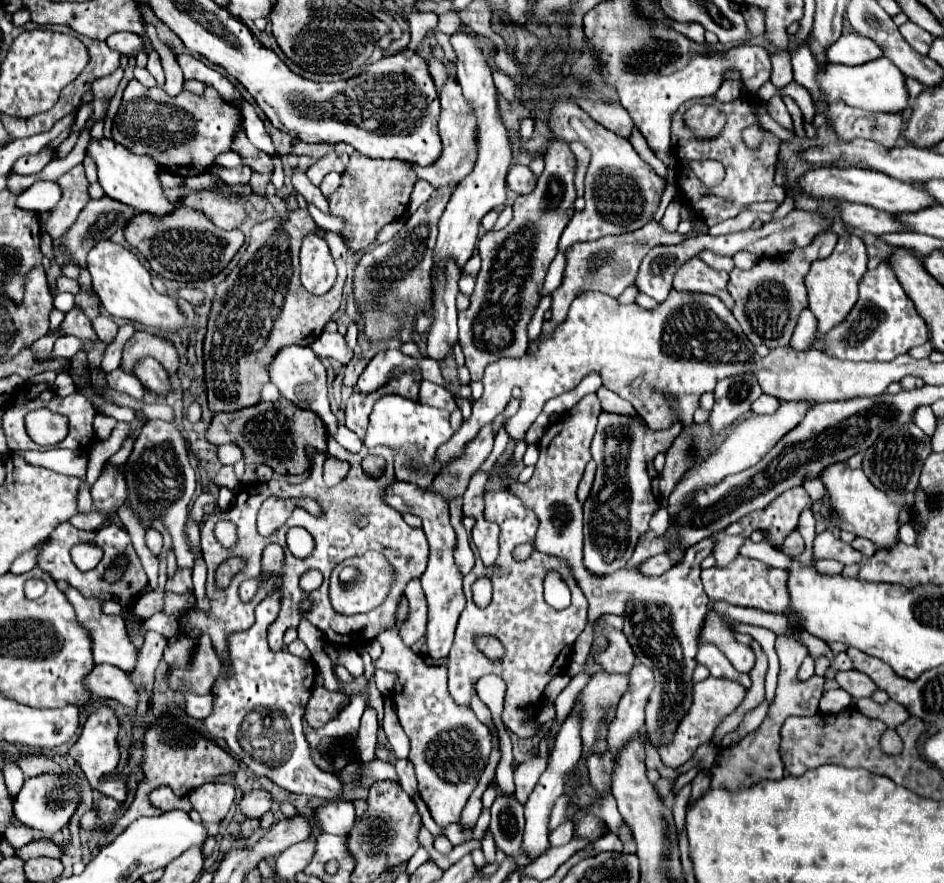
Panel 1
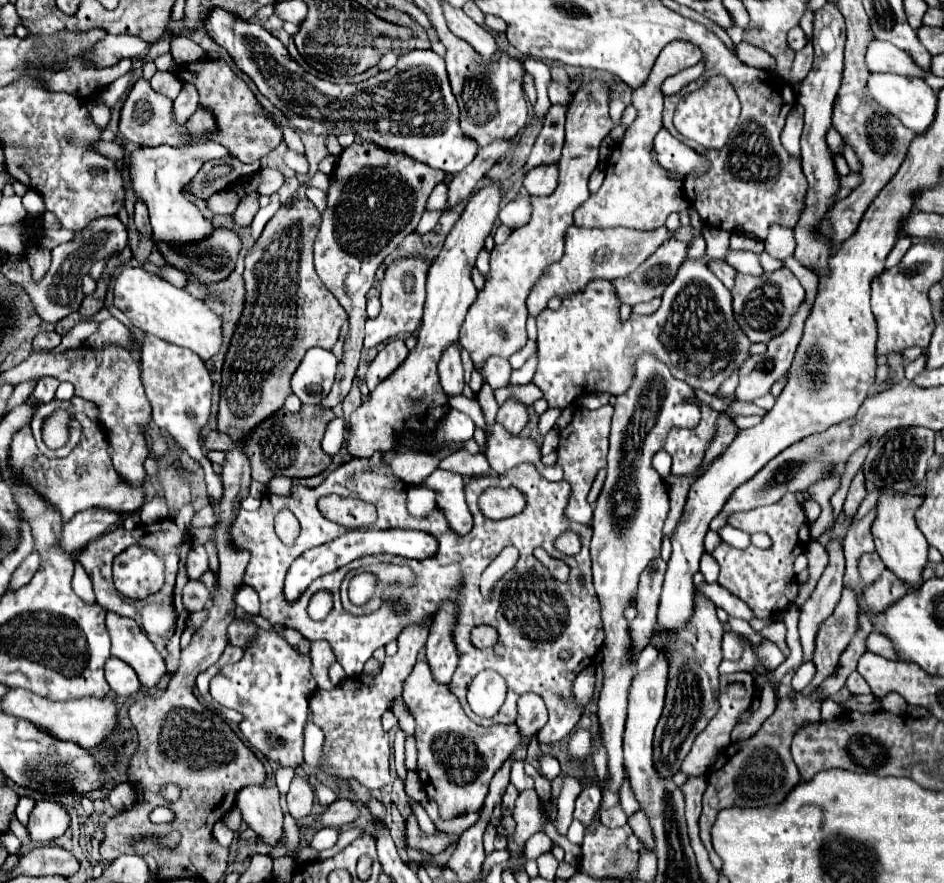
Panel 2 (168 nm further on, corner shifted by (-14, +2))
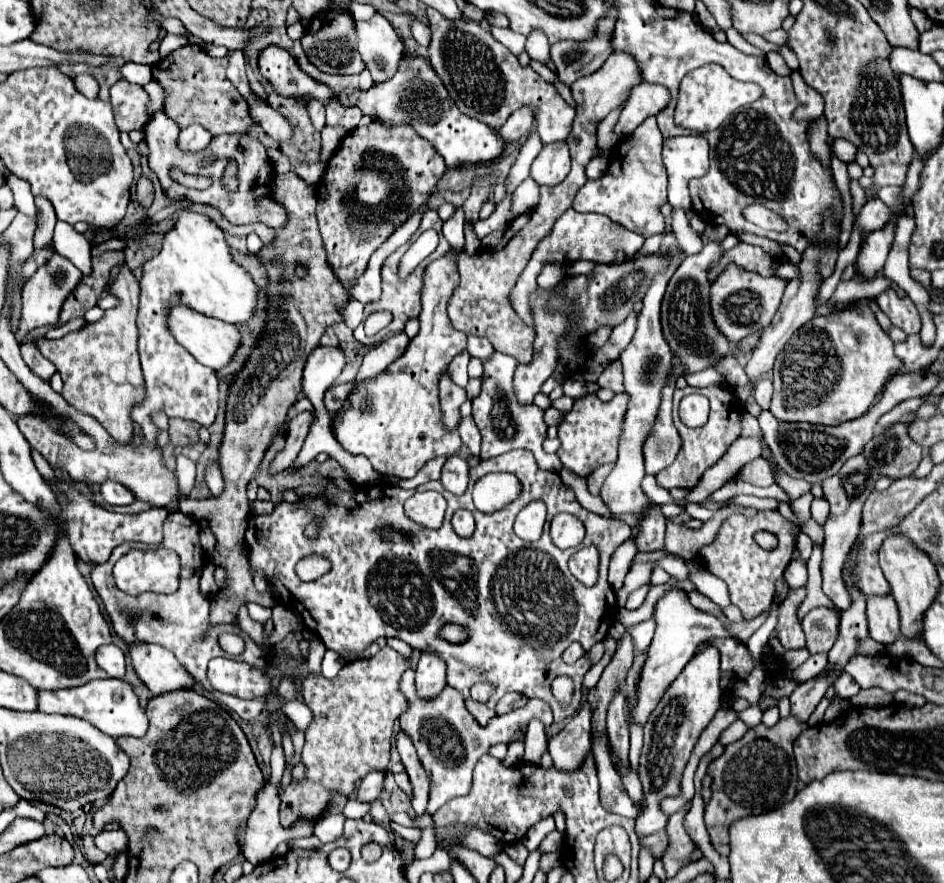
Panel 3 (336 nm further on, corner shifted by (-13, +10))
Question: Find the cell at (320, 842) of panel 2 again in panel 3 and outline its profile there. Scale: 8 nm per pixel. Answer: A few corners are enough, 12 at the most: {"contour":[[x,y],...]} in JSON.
{"contour":[[327,815],[315,823],[321,843],[339,839],[345,817]]}

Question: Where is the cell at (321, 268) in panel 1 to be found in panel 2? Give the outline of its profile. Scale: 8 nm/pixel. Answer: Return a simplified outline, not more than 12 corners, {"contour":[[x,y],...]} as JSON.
{"contour":[[346,147],[314,241],[350,315],[338,405],[358,369],[374,273],[416,229],[444,171]]}

